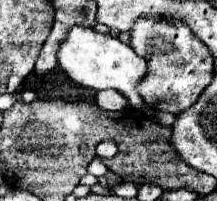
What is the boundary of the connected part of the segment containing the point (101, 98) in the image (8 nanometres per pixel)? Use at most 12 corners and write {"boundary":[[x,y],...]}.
{"boundary":[[100,90],[96,104],[104,110],[126,110],[126,96],[118,90]]}

